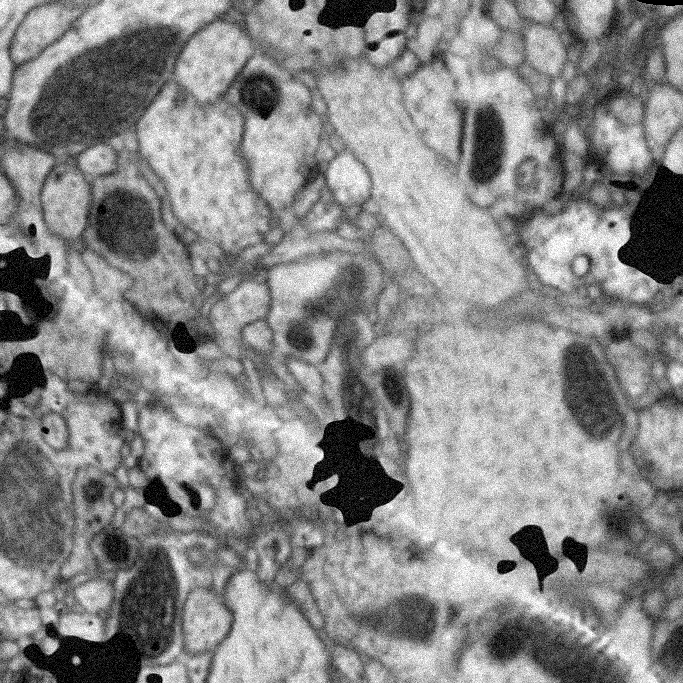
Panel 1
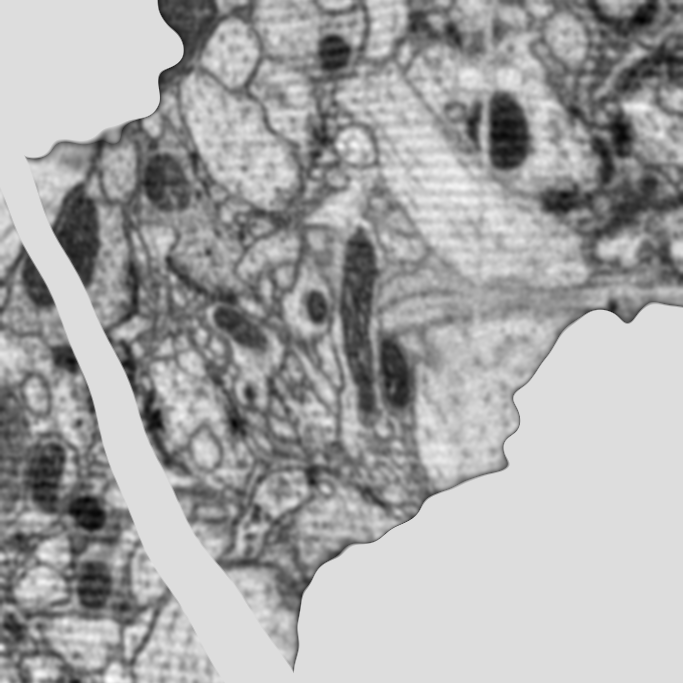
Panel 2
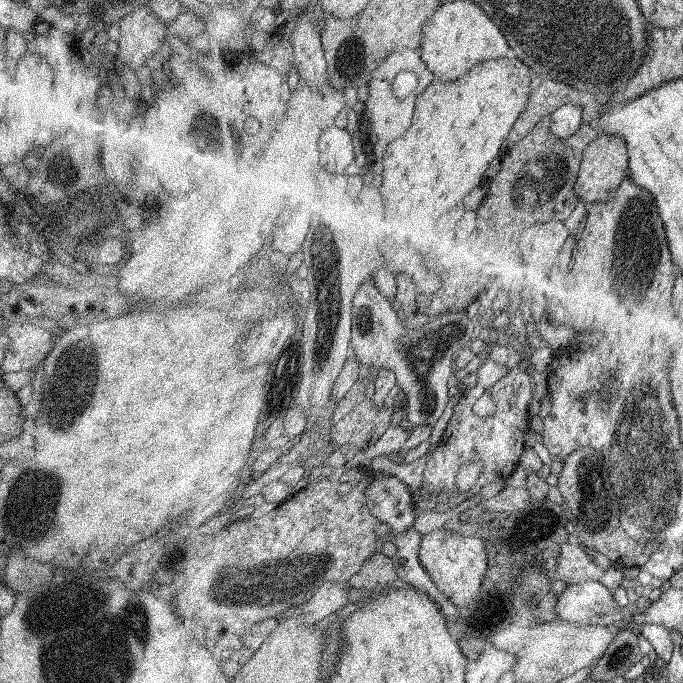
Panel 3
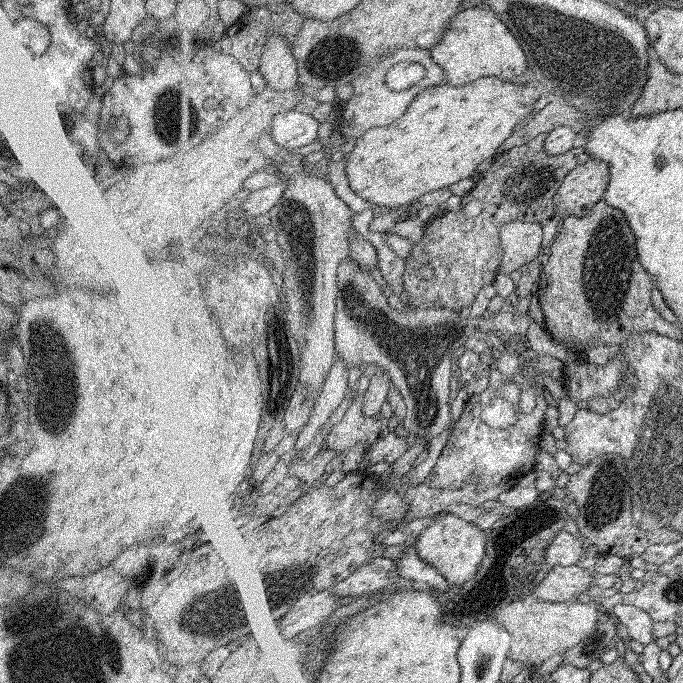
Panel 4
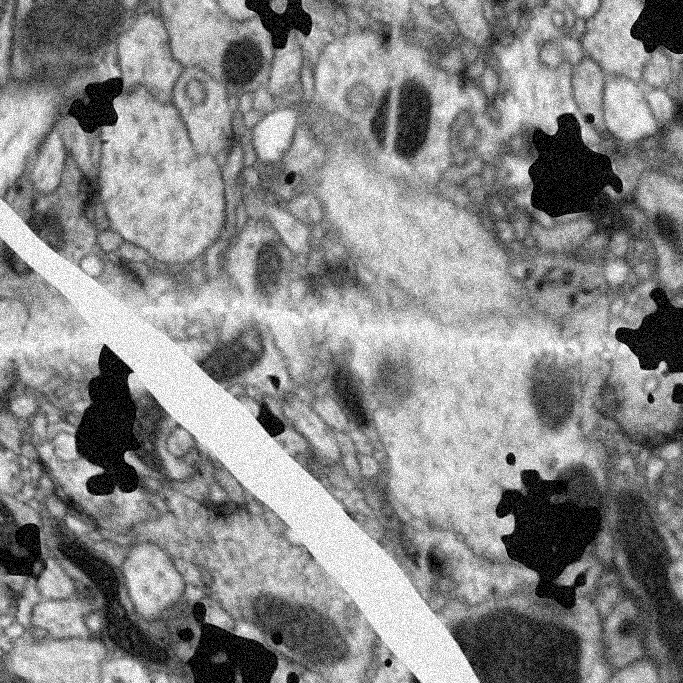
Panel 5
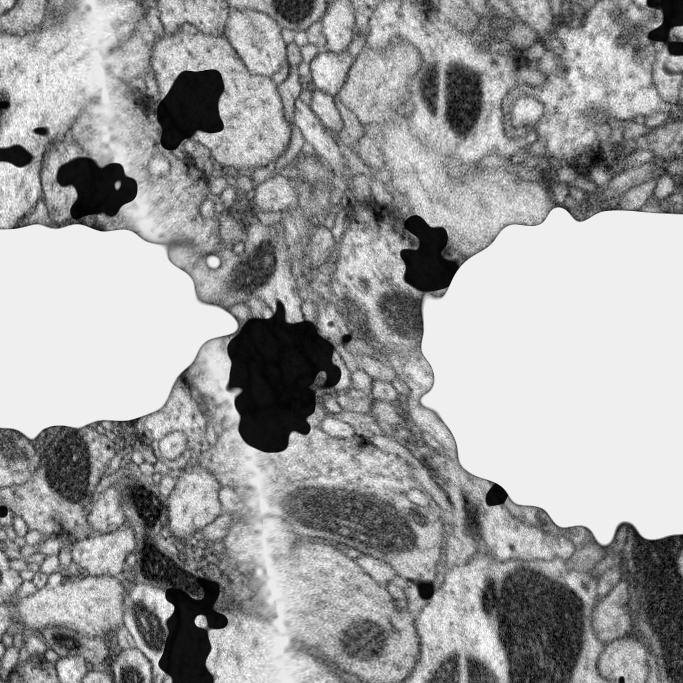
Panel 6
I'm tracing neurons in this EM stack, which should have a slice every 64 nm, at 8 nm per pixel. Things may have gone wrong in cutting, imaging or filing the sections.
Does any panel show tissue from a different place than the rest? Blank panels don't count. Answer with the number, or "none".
none

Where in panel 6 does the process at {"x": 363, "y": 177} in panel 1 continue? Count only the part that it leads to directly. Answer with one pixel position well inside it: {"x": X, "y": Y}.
{"x": 329, "y": 70}

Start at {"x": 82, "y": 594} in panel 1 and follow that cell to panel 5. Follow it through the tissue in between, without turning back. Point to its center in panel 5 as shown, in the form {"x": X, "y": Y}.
{"x": 56, "y": 584}

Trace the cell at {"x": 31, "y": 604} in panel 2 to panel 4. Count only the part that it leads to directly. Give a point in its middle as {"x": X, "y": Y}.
{"x": 563, "y": 584}

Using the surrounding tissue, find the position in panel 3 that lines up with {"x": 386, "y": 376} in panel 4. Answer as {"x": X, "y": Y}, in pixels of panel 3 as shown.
{"x": 394, "y": 375}

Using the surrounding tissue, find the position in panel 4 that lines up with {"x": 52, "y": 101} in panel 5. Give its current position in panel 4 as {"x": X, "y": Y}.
{"x": 584, "y": 109}

